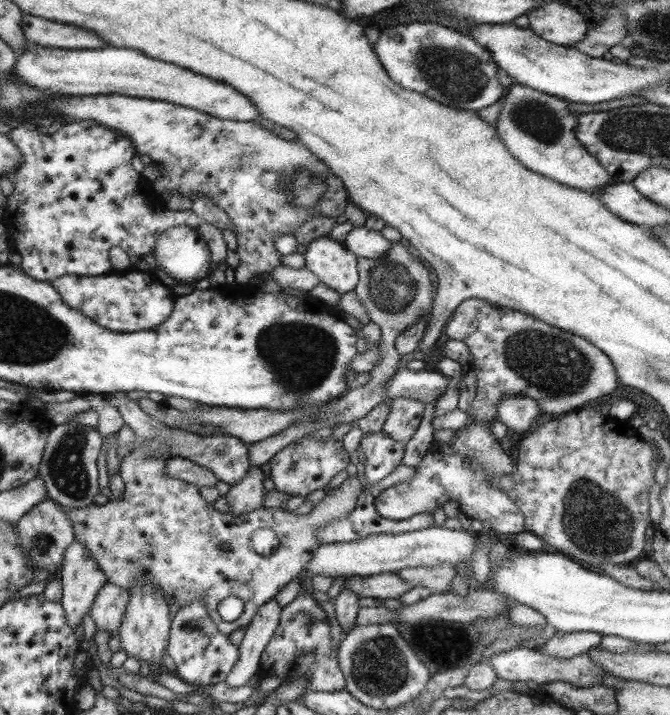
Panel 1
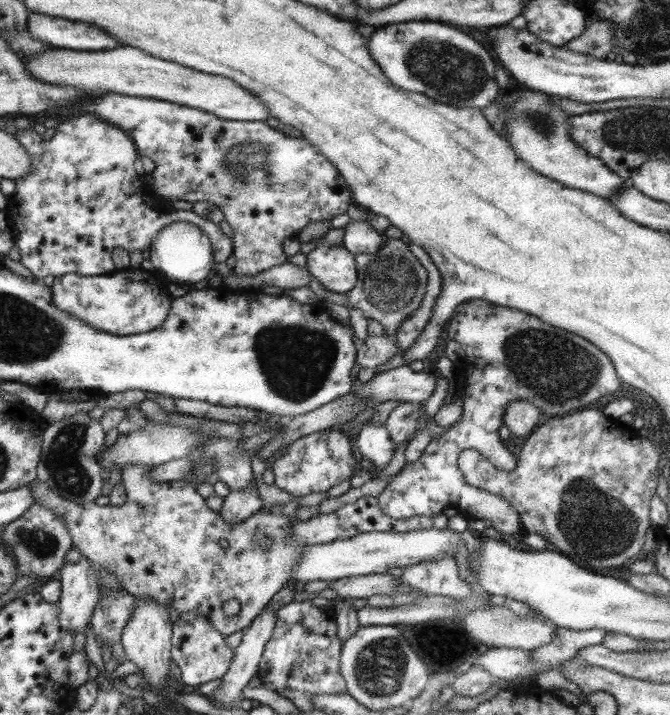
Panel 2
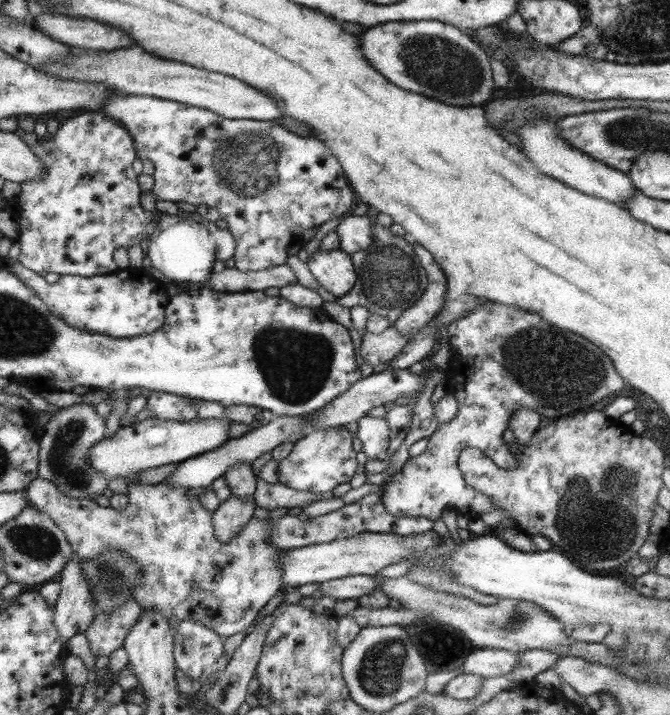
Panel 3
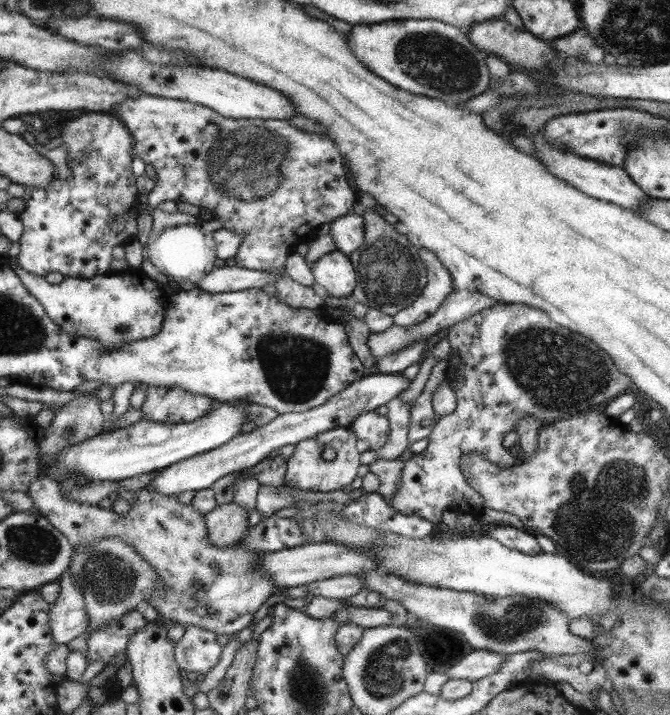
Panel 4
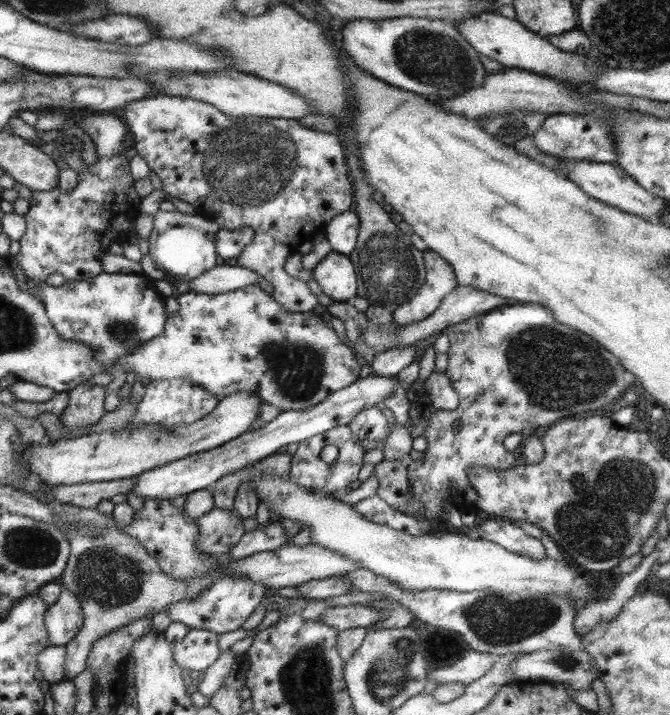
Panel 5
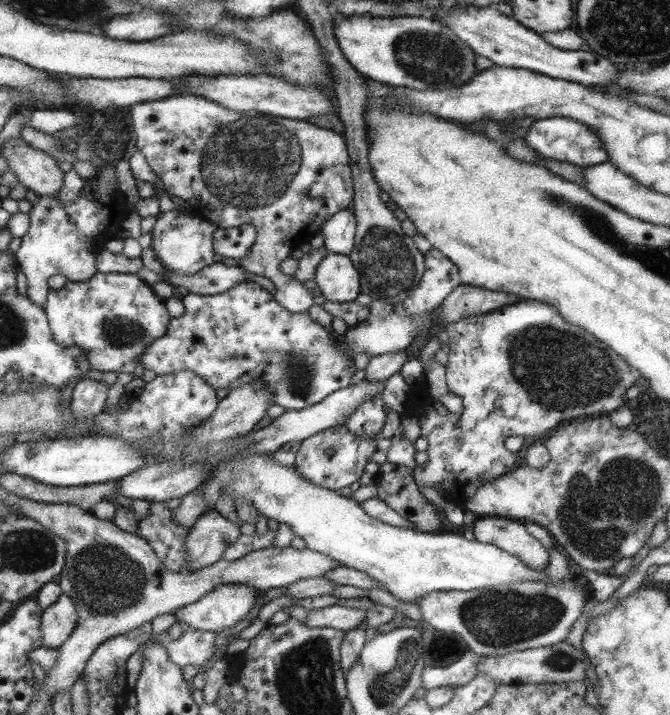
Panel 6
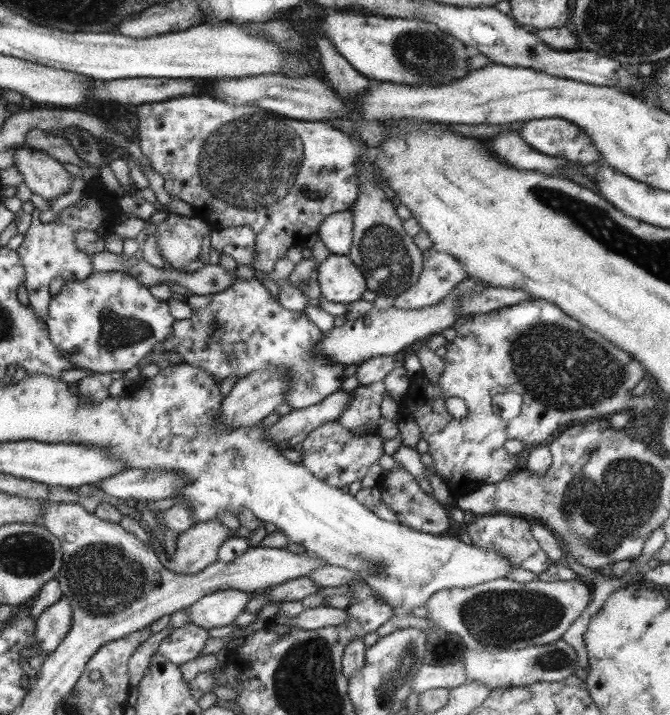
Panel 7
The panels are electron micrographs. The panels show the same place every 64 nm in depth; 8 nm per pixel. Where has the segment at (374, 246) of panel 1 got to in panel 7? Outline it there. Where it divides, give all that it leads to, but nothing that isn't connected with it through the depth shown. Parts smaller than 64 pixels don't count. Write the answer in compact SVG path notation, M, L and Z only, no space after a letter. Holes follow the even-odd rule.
M351 210L341 212L341 214L331 214L321 222L319 230L319 240L327 246L331 254L337 256L347 256L353 244L353 214Z

